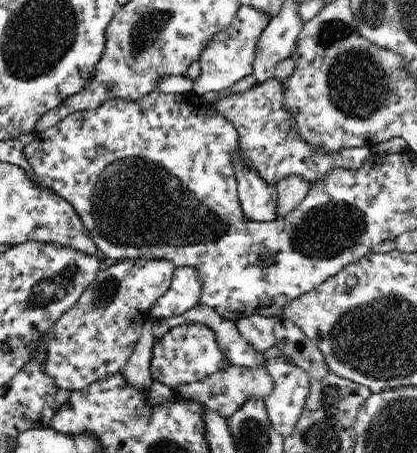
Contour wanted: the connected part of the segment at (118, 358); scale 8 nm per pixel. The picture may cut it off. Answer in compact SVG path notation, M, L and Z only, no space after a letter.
M130 258L125 261L119 261L119 263L115 263L106 269L101 269L98 271L94 282L91 282L83 290L83 293L80 295L78 302L75 303L75 306L72 306L70 310L64 311L64 314L54 322L49 330L49 334L39 336L39 338L35 340L31 348L31 358L28 360L36 360L38 356L43 355L43 372L55 380L56 386L69 391L82 390L83 387L88 386L97 379L102 379L105 375L113 375L115 372L123 370L134 350L134 346L136 346L136 342L138 342L138 339L140 338L144 323L150 318L150 309L152 309L154 302L158 300L157 298L164 296L166 291L170 288L173 272L176 268L177 266L170 261L151 260L150 258Z

